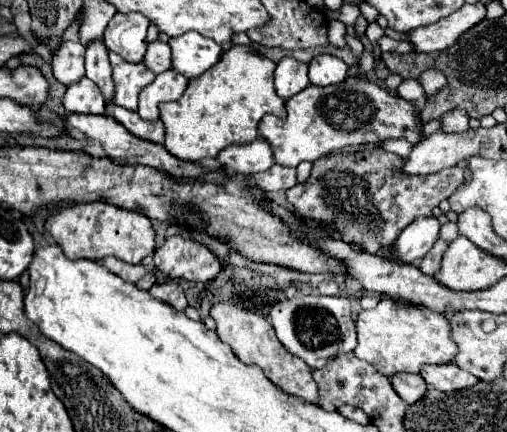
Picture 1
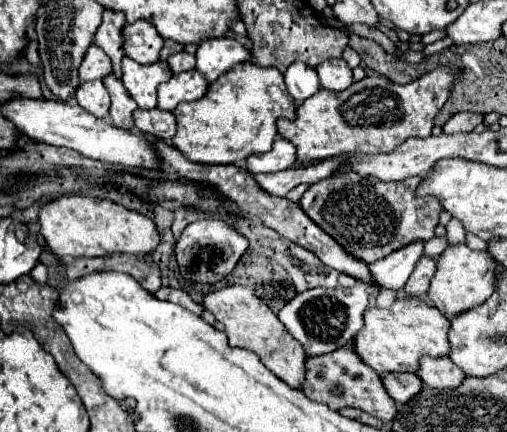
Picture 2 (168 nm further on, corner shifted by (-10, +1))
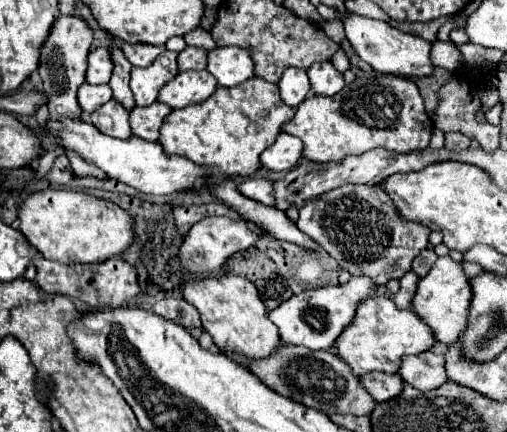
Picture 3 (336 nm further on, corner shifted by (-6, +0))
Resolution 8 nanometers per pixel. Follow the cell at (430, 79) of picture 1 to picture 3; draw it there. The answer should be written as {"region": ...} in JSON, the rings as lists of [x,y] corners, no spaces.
{"region":[[[360,76],[352,84],[344,86],[338,96],[324,98],[318,94],[308,96],[298,108],[292,122],[282,126],[284,132],[298,136],[304,142],[304,156],[312,162],[340,162],[350,154],[364,154],[374,148],[386,148],[396,154],[408,154],[414,150],[424,150],[432,136],[432,120],[426,114],[424,100],[418,92],[418,86],[406,78],[398,76]]]}

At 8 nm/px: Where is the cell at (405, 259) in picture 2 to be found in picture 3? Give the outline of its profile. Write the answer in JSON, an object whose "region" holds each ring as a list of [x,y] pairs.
{"region":[[[352,276],[348,284],[342,286],[324,286],[324,288],[312,288],[304,290],[274,310],[268,312],[268,318],[278,326],[280,340],[284,344],[296,344],[306,346],[310,350],[330,350],[338,334],[352,322],[356,314],[358,302],[372,296],[376,292],[376,286],[366,276]]]}

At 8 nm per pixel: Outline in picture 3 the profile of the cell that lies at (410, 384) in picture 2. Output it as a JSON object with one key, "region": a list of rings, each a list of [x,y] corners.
{"region":[[[370,372],[358,378],[360,384],[364,386],[364,390],[368,394],[372,394],[372,398],[376,402],[386,402],[394,396],[398,396],[402,392],[402,378],[398,374],[382,374],[382,372]]]}

